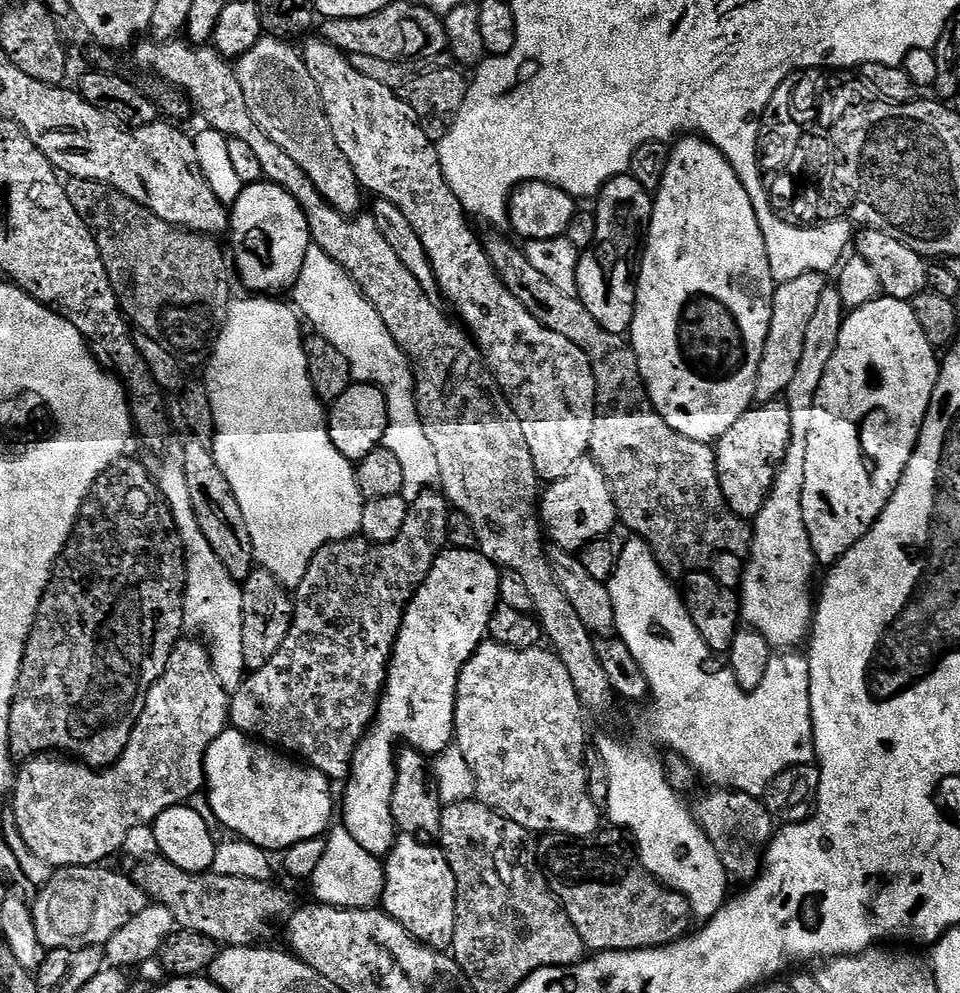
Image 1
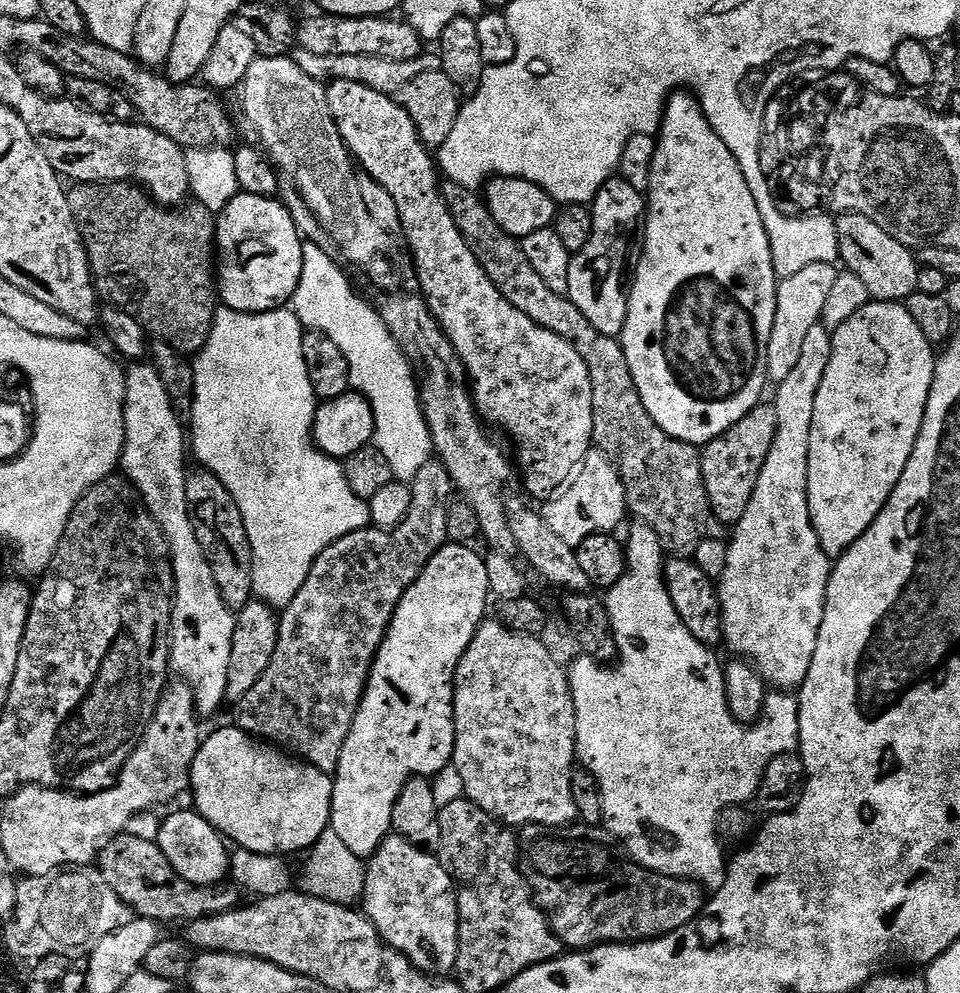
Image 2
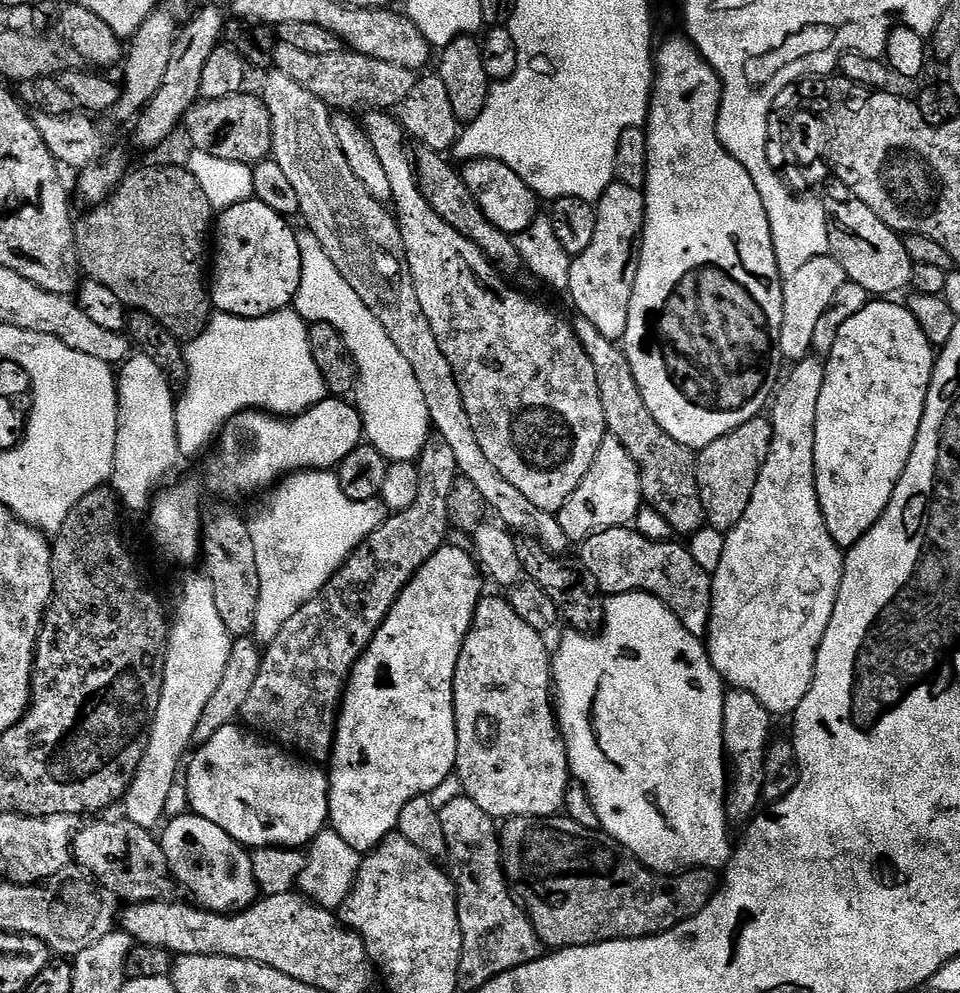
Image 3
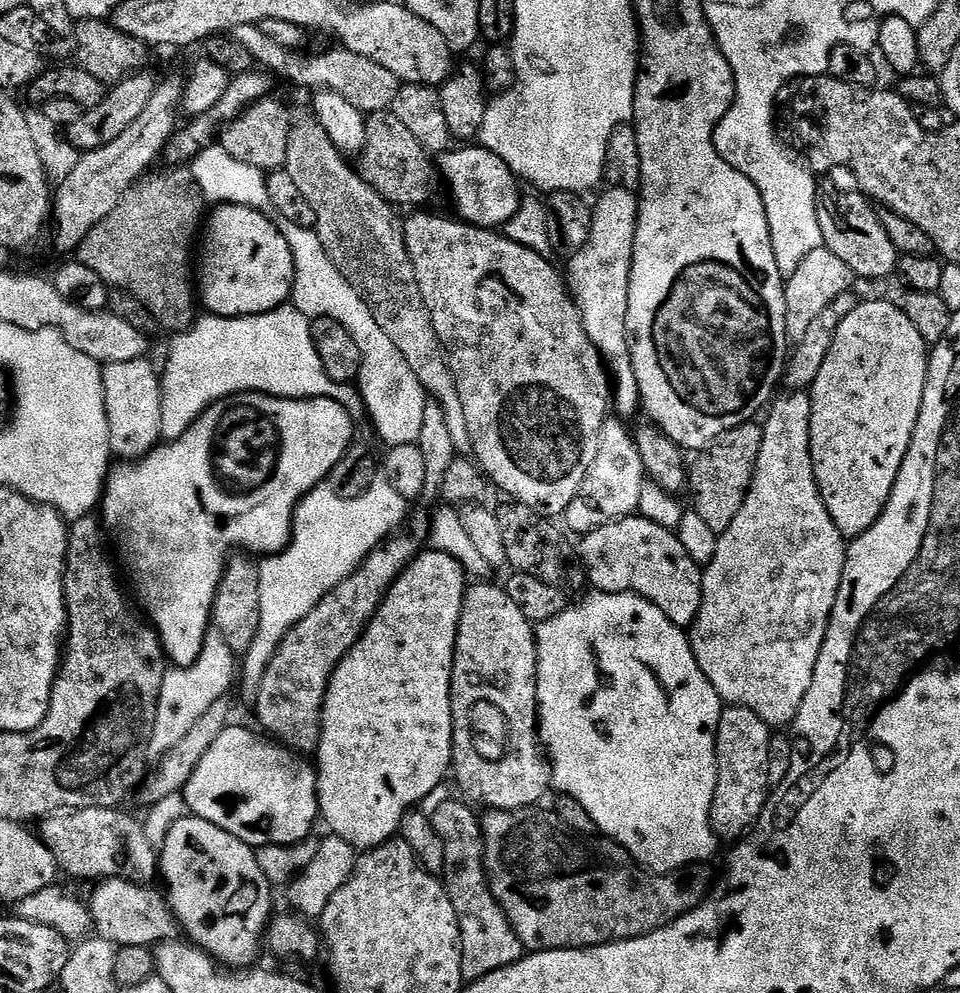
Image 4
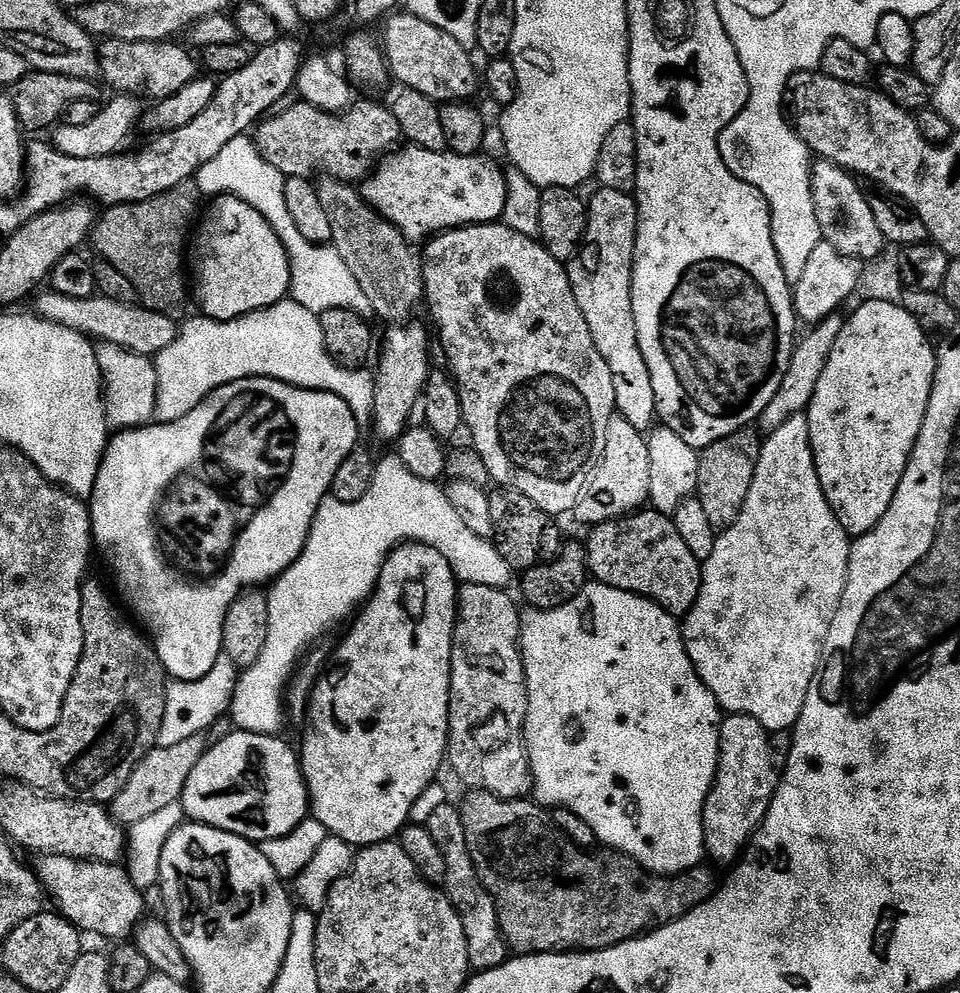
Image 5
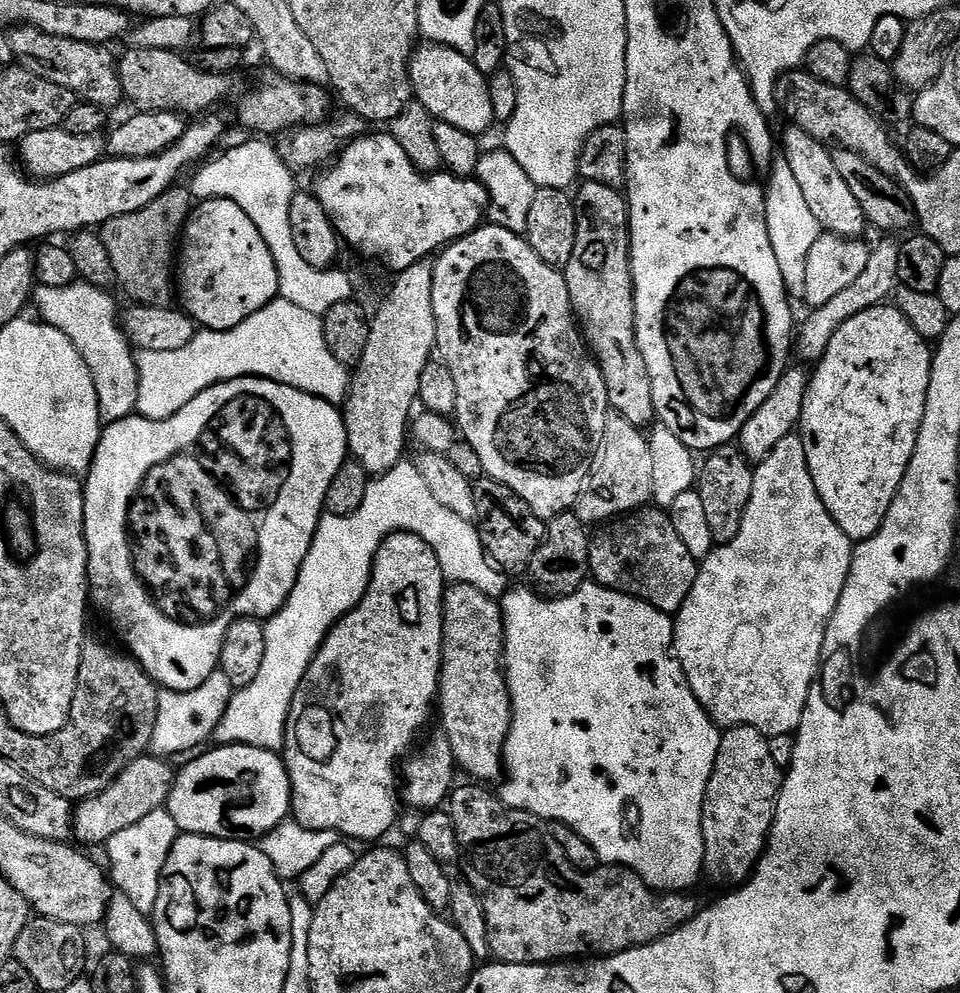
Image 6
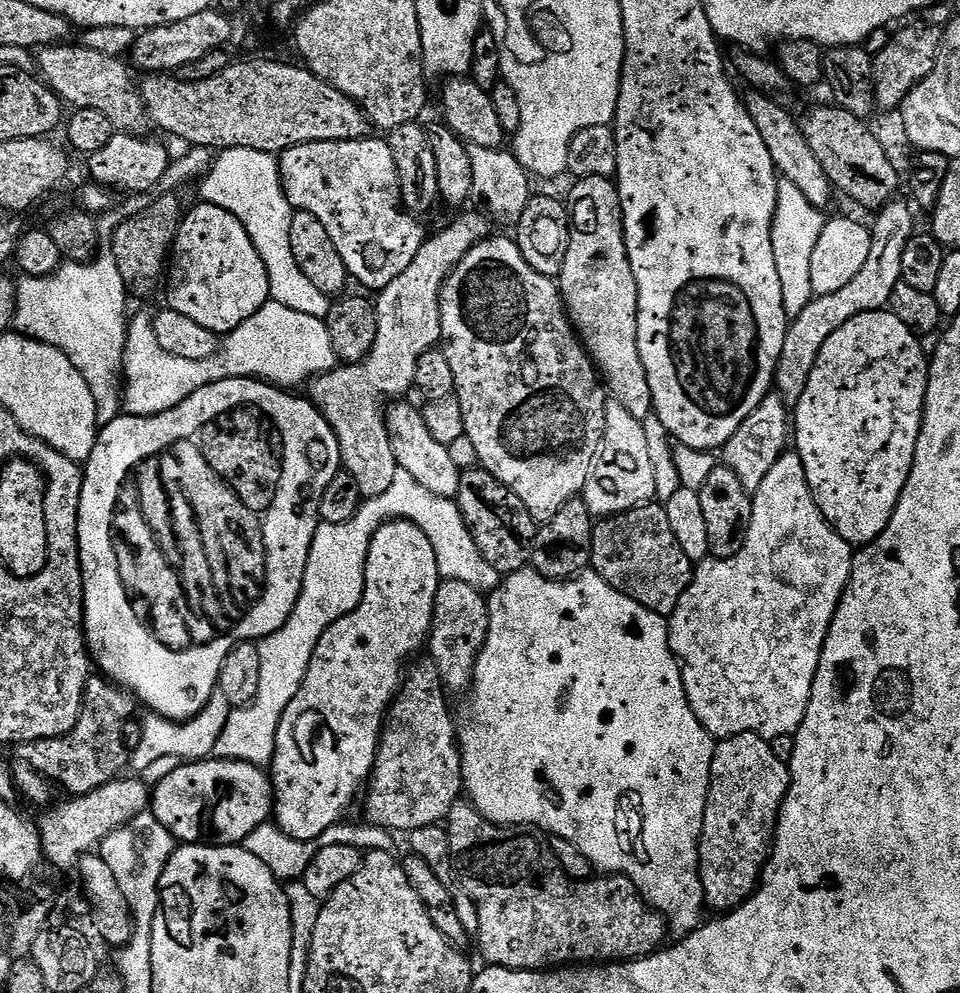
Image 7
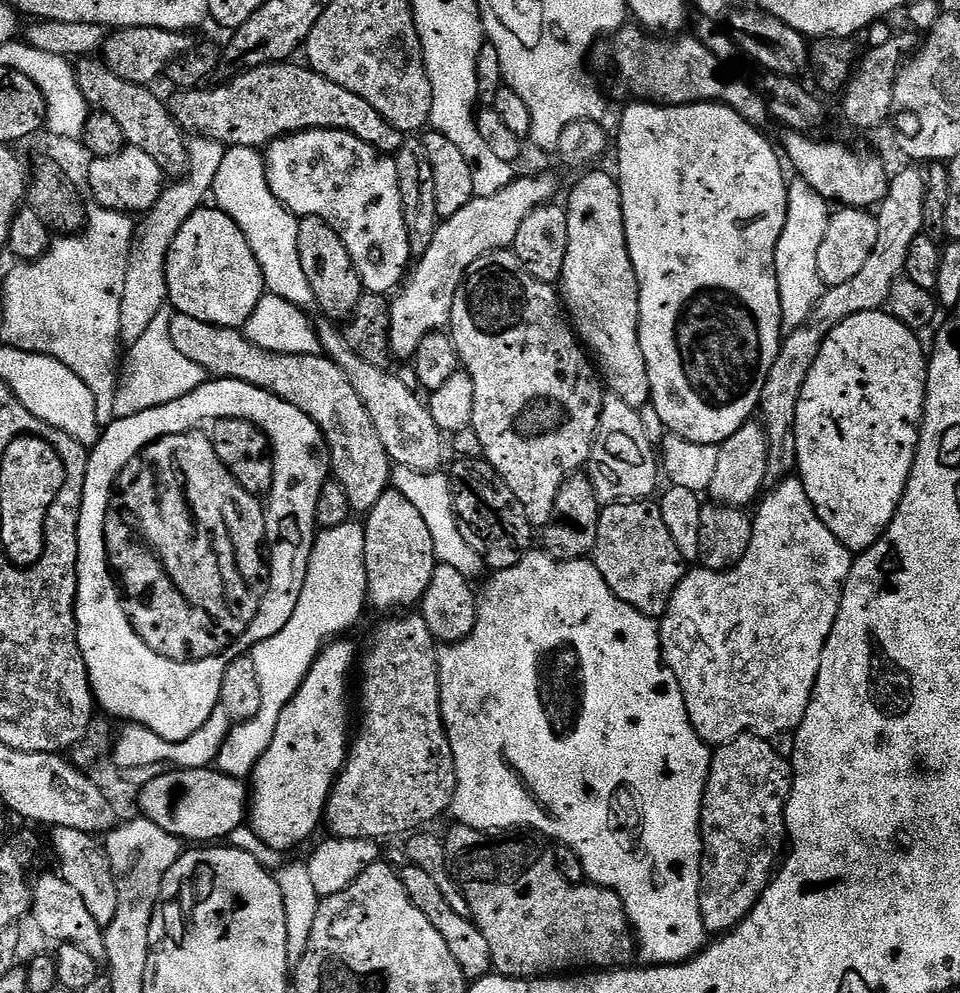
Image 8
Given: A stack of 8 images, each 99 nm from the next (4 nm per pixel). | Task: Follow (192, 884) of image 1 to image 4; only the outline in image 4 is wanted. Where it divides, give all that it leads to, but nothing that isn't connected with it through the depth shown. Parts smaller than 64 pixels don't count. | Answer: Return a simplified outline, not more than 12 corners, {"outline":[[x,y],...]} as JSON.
{"outline":[[120,808],[45,816],[38,835],[80,880],[153,883],[158,848]]}

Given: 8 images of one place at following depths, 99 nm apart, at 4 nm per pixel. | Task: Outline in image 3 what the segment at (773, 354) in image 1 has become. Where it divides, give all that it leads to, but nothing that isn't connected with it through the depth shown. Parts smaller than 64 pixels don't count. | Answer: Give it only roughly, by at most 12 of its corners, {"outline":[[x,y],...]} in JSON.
{"outline":[[829,254],[783,277],[782,330],[788,362],[812,352],[814,329],[849,283]]}

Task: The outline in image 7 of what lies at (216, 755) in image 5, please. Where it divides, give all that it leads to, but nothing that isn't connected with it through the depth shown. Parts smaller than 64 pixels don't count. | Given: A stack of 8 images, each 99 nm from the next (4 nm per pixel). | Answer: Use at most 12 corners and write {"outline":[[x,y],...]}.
{"outline":[[205,758],[154,784],[181,845],[240,846],[273,815],[261,765]]}

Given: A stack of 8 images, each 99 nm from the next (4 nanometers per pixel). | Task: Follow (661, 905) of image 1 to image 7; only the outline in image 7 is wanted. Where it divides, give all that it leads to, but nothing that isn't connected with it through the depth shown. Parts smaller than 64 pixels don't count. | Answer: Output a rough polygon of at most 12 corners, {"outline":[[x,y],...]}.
{"outline":[[464,798],[446,827],[485,965],[640,960],[664,916]]}

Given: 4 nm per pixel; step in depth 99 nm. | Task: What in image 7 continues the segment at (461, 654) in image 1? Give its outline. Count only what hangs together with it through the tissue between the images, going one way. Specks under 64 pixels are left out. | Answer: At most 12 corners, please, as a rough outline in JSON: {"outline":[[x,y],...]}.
{"outline":[[381,524],[360,605],[278,722],[274,823],[315,840],[372,775],[441,579]]}

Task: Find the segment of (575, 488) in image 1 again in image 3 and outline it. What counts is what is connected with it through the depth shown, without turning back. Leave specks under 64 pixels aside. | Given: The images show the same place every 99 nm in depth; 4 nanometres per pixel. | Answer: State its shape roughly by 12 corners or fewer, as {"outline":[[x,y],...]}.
{"outline":[[606,434],[560,507],[568,541],[631,525],[638,466]]}

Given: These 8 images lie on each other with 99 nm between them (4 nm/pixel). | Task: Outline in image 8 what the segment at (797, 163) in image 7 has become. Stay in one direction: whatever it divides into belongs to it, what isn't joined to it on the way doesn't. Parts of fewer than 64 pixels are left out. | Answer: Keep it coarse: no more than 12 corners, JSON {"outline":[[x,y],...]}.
{"outline":[[695,35],[611,37],[633,97],[725,104],[761,130],[770,104]]}

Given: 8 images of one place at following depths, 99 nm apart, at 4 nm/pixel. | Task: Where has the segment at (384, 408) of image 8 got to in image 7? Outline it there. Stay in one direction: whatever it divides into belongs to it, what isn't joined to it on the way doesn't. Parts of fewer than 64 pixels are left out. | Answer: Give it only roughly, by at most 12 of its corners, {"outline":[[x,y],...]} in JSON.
{"outline":[[408,402],[387,409],[399,471],[455,498],[462,469]]}

